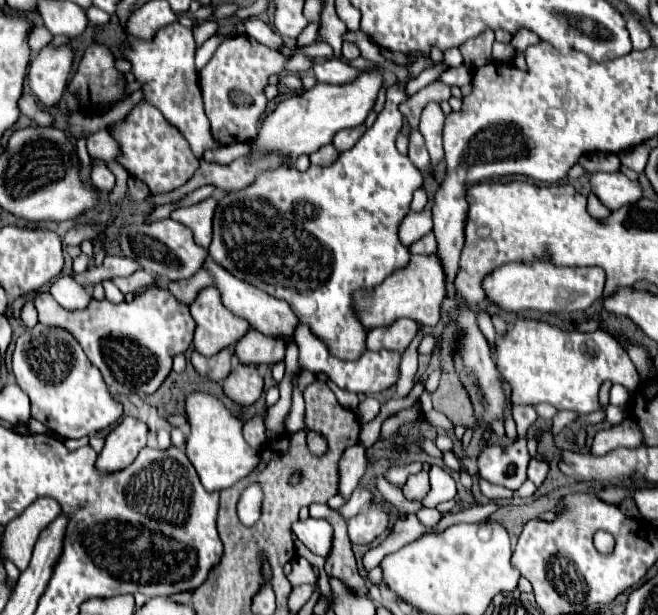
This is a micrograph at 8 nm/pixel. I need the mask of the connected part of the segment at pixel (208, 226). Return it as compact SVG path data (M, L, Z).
M210 196L210 198L206 198L198 204L182 206L182 208L172 210L170 218L188 226L192 230L196 242L200 246L208 248L210 240L212 240L212 218L214 218L216 206L218 206L218 200L214 196Z

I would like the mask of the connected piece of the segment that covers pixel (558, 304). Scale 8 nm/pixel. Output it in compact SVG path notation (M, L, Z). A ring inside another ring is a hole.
M546 256L536 258L532 262L508 262L488 274L484 280L484 290L488 298L498 304L500 308L508 312L522 312L522 310L540 310L540 312L576 312L592 306L596 300L602 298L602 288L604 288L604 276L600 276L600 268L566 268L566 266L556 266L552 260Z

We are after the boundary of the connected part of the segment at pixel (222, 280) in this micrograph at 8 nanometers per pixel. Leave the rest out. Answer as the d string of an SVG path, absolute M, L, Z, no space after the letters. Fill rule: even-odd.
M208 258L204 268L208 268L212 272L212 276L216 278L216 288L222 292L222 302L232 314L248 320L250 326L254 326L258 332L262 332L266 336L284 340L286 344L294 342L294 332L296 332L296 326L300 324L300 320L296 318L296 314L292 312L288 302L284 302L280 298L272 298L272 296L264 294L262 290L256 290L254 286L248 286L246 282L232 278L232 274L228 274L222 266L216 266L216 262L212 262L212 258Z

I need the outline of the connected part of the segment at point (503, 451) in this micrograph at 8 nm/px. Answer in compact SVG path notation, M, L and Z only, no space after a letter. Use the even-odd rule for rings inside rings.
M516 440L508 446L484 446L478 456L480 476L492 484L518 490L526 482L530 462L526 440Z

